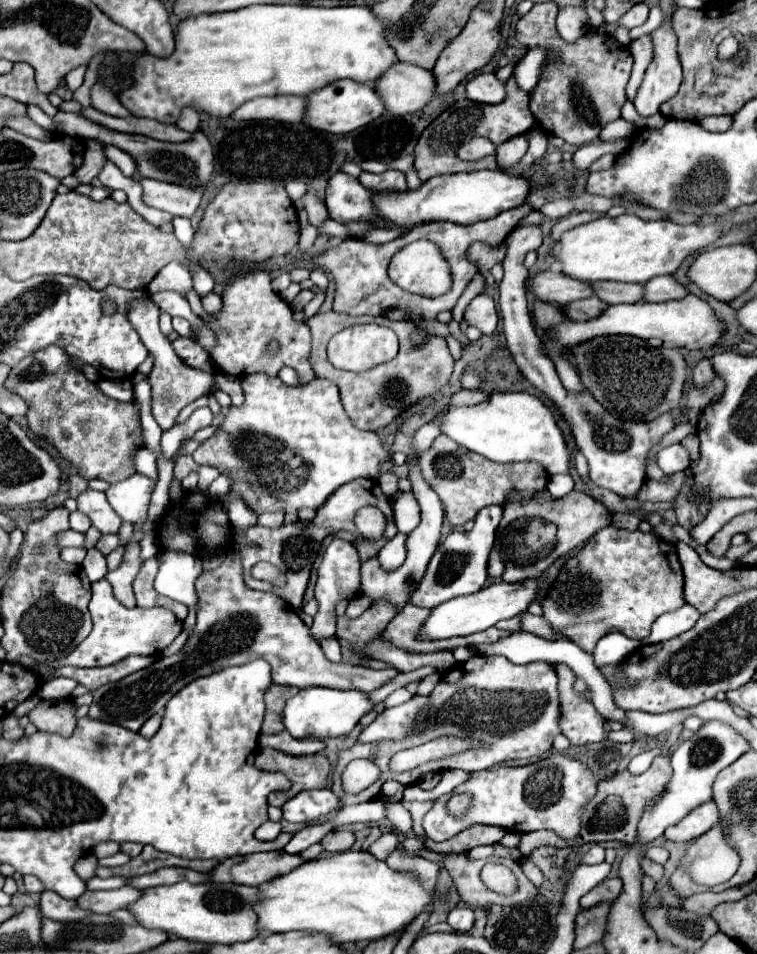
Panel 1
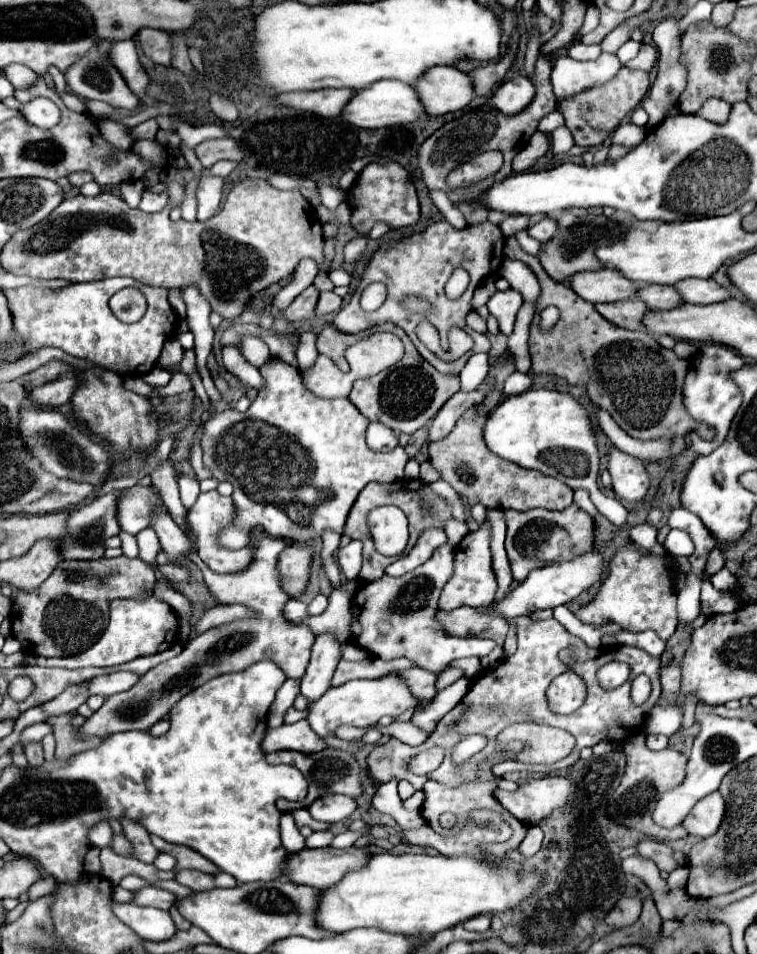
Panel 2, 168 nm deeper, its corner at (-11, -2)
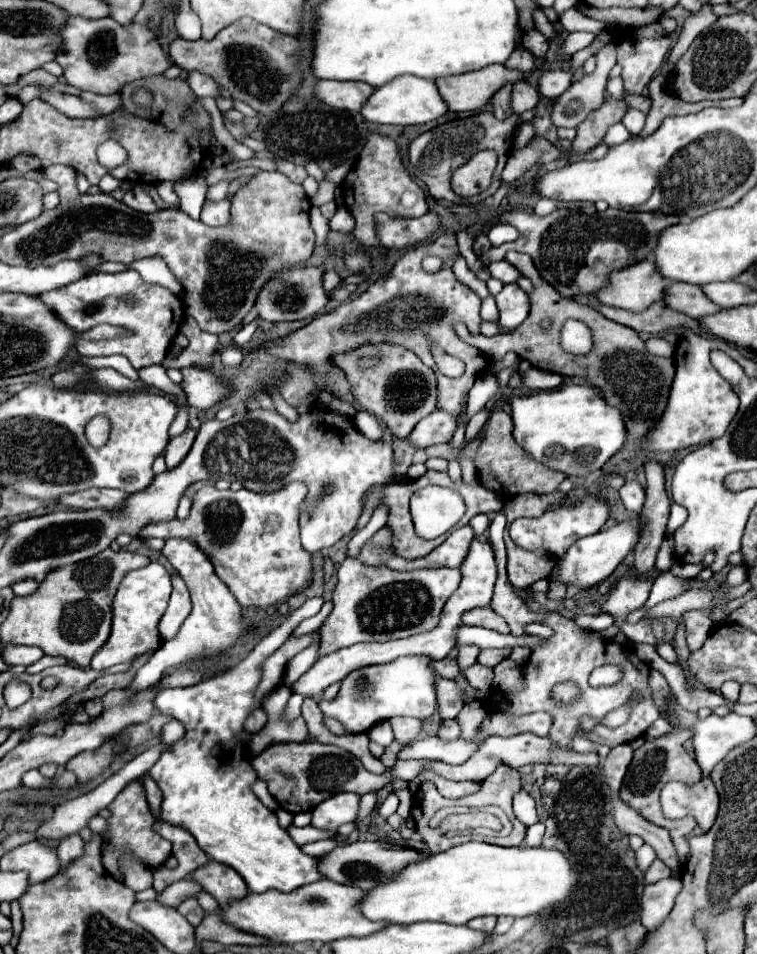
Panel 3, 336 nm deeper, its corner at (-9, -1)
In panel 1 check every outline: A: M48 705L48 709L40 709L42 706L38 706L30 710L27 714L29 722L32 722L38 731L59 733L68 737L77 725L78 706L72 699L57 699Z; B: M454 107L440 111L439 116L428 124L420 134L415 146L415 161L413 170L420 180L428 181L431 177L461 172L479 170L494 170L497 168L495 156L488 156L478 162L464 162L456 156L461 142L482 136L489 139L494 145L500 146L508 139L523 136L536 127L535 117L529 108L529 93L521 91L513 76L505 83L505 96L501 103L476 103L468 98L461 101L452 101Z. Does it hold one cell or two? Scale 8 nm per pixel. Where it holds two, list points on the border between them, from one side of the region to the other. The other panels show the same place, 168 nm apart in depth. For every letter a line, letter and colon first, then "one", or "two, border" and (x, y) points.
A: one
B: one

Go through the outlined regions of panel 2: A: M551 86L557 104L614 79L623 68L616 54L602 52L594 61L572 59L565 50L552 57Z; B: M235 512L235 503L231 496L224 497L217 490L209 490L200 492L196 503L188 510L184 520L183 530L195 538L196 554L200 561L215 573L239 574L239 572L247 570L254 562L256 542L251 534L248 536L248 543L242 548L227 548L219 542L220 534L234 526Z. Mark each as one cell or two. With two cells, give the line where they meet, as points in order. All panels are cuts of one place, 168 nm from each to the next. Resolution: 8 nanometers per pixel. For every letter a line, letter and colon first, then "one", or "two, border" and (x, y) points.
A: one
B: one

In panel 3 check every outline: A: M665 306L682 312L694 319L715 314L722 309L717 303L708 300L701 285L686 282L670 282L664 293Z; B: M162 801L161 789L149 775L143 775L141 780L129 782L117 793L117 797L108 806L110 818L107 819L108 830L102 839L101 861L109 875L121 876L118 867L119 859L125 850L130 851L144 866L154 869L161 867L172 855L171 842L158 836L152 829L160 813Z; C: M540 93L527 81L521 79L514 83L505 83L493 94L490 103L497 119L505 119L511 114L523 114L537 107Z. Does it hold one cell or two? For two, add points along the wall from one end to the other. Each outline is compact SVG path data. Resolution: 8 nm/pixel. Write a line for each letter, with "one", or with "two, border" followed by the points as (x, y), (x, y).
A: one
B: two, border (141, 780), (146, 802), (156, 818)
C: two, border (512, 83), (509, 95), (509, 110), (511, 113)

